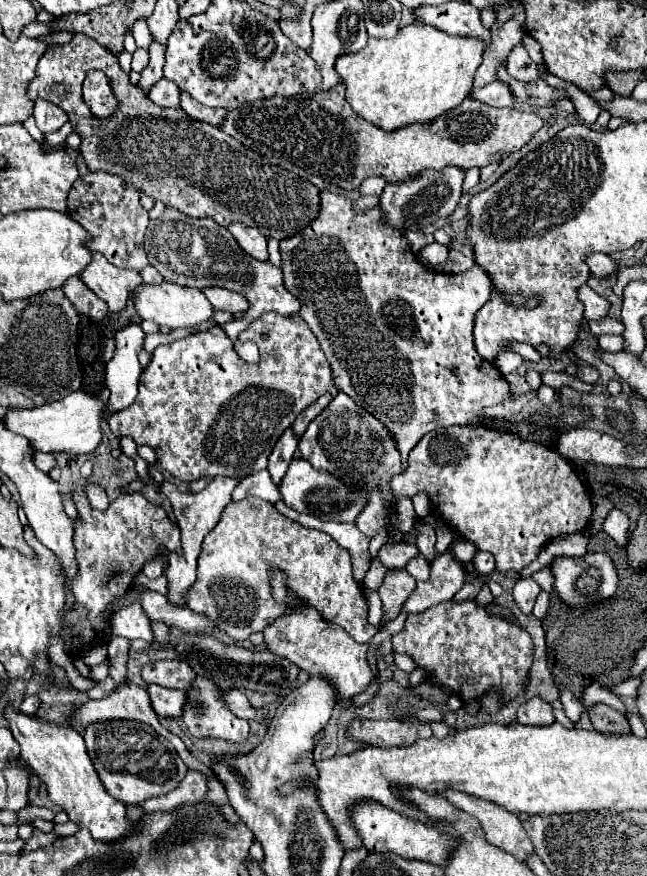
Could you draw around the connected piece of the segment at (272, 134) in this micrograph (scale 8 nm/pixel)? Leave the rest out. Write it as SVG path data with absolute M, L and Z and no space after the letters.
M337 84L329 92L317 92L309 98L275 96L247 102L231 110L220 129L271 160L289 160L353 192L369 176L381 176L395 184L411 180L423 170L443 170L445 166L469 170L473 166L479 168L501 162L527 146L539 128L543 128L543 118L535 112L493 108L465 98L455 110L449 110L427 126L411 124L397 132L385 132L355 114L345 100L345 86Z

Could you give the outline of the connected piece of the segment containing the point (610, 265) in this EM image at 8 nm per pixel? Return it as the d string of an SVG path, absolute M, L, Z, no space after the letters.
M591 254L587 256L587 266L595 274L597 280L607 280L613 272L619 272L619 266L607 254Z

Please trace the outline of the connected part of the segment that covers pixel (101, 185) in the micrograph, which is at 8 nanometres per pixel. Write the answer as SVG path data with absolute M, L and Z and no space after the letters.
M87 172L75 180L67 194L67 214L79 222L91 236L85 246L101 252L113 266L143 270L149 260L143 248L143 236L147 230L147 210L141 206L141 192L125 178L107 172Z

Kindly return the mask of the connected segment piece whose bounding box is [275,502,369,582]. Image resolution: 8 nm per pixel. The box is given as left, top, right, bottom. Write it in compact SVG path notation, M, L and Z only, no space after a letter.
M277 502L275 506L287 518L291 518L307 528L327 532L339 546L343 546L351 554L353 576L357 582L363 582L363 576L369 570L369 538L363 532L359 532L355 524L323 522L319 518L311 518L311 514L295 514L295 510L289 510L289 506L283 506L283 502Z

